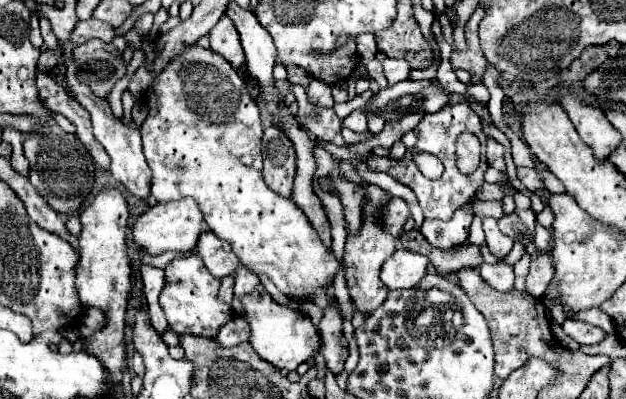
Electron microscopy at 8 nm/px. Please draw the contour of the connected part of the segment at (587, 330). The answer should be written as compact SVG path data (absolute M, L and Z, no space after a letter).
M567 318L567 320L563 322L563 330L565 330L565 334L569 334L569 336L571 336L573 340L577 340L579 344L597 344L597 342L601 342L601 340L607 336L601 328L591 326L591 324L587 324L587 322L571 320L571 318Z

